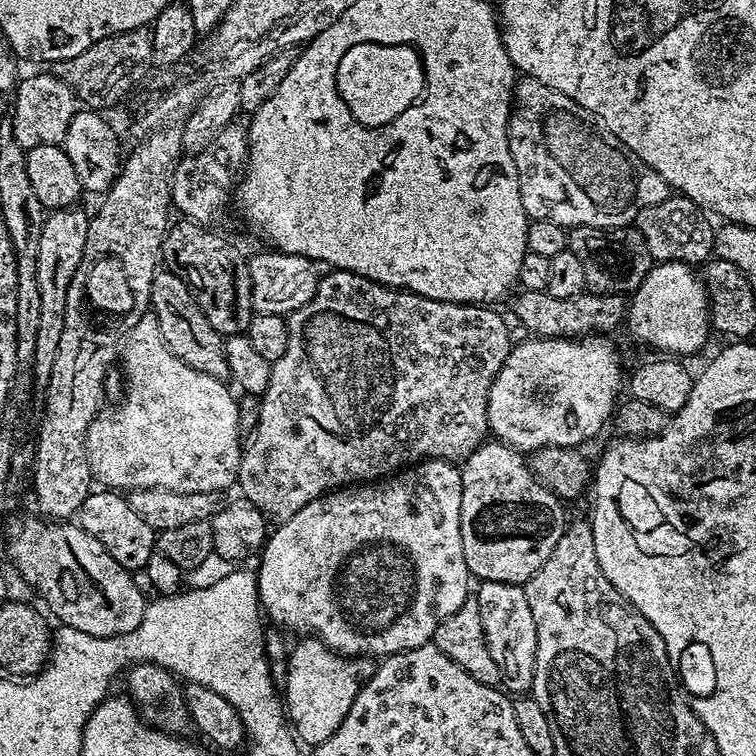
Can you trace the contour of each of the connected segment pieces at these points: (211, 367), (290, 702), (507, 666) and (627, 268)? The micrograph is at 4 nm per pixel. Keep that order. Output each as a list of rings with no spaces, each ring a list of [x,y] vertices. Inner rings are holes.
[[[160,270],[153,278],[151,311],[164,326],[164,337],[178,359],[186,362],[194,370],[205,372],[217,378],[229,375],[225,337],[210,324],[203,309],[196,300],[196,293],[188,287],[187,279],[179,271]]]
[[[304,638],[300,645],[291,649],[288,657],[287,684],[284,689],[284,701],[289,721],[299,739],[305,745],[315,746],[326,742],[342,726],[346,714],[350,714],[350,706],[354,706],[354,698],[360,693],[365,680],[372,675],[374,664],[368,658],[342,656],[328,647],[319,638]]]
[[[493,580],[479,581],[478,587],[480,589],[474,592],[475,602],[482,614],[482,630],[486,634],[490,654],[494,654],[500,667],[503,687],[509,693],[531,693],[536,669],[536,627],[523,587]]]
[[[605,226],[568,229],[568,247],[578,254],[582,271],[586,273],[587,291],[597,296],[632,294],[642,286],[646,274],[654,266],[646,246],[646,239],[635,226]]]

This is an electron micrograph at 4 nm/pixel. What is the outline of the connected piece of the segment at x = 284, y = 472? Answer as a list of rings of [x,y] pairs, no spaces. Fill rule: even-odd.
[[[332,270],[321,279],[320,286],[316,291],[314,298],[310,302],[306,302],[306,306],[302,306],[298,311],[291,313],[287,317],[288,321],[288,346],[286,354],[282,354],[282,358],[278,358],[272,365],[272,374],[268,391],[264,393],[260,404],[260,421],[256,424],[256,433],[252,436],[252,441],[247,441],[246,447],[243,449],[240,457],[240,475],[238,477],[238,488],[241,488],[243,499],[248,500],[254,506],[258,506],[258,510],[269,521],[283,522],[294,518],[294,514],[298,514],[298,510],[302,510],[302,506],[306,506],[310,502],[314,502],[318,497],[325,495],[333,490],[339,490],[349,482],[375,482],[381,478],[391,477],[393,474],[413,465],[421,463],[427,459],[430,460],[446,460],[449,462],[459,461],[461,458],[467,458],[470,453],[481,444],[485,443],[486,437],[489,435],[488,426],[488,395],[490,394],[490,386],[494,382],[494,378],[501,375],[505,371],[504,363],[508,360],[508,351],[514,348],[514,340],[508,337],[508,324],[502,317],[496,313],[497,309],[492,306],[481,306],[479,304],[452,304],[448,300],[431,300],[429,296],[419,296],[413,292],[406,292],[398,288],[386,288],[384,284],[376,284],[373,280],[368,280],[364,276],[359,276],[353,272],[345,272],[343,270]]]

